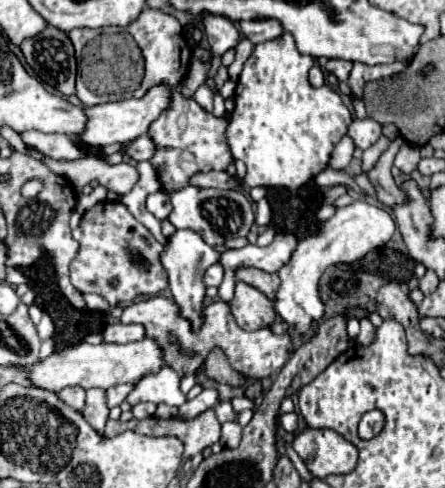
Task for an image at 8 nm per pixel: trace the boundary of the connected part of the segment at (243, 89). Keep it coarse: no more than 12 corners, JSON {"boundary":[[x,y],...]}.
{"boundary":[[290,33],[246,61],[226,139],[248,187],[298,189],[352,115]]}

